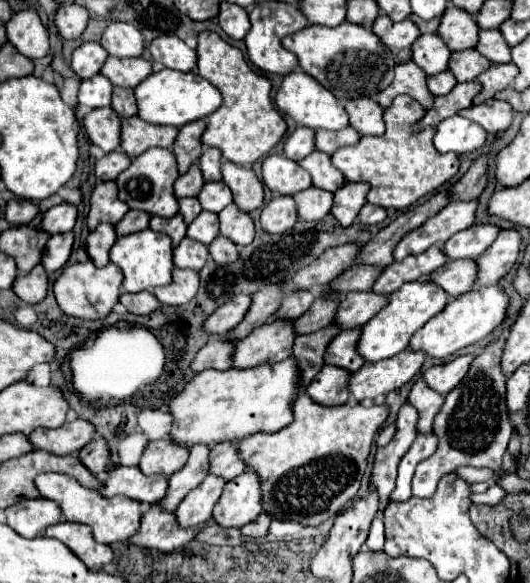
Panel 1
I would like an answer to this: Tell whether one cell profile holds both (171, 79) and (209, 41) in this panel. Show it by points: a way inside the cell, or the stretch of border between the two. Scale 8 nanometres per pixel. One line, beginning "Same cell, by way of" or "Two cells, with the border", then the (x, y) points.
Two cells, with the border (195, 70), (199, 76), (211, 82), (218, 89)

